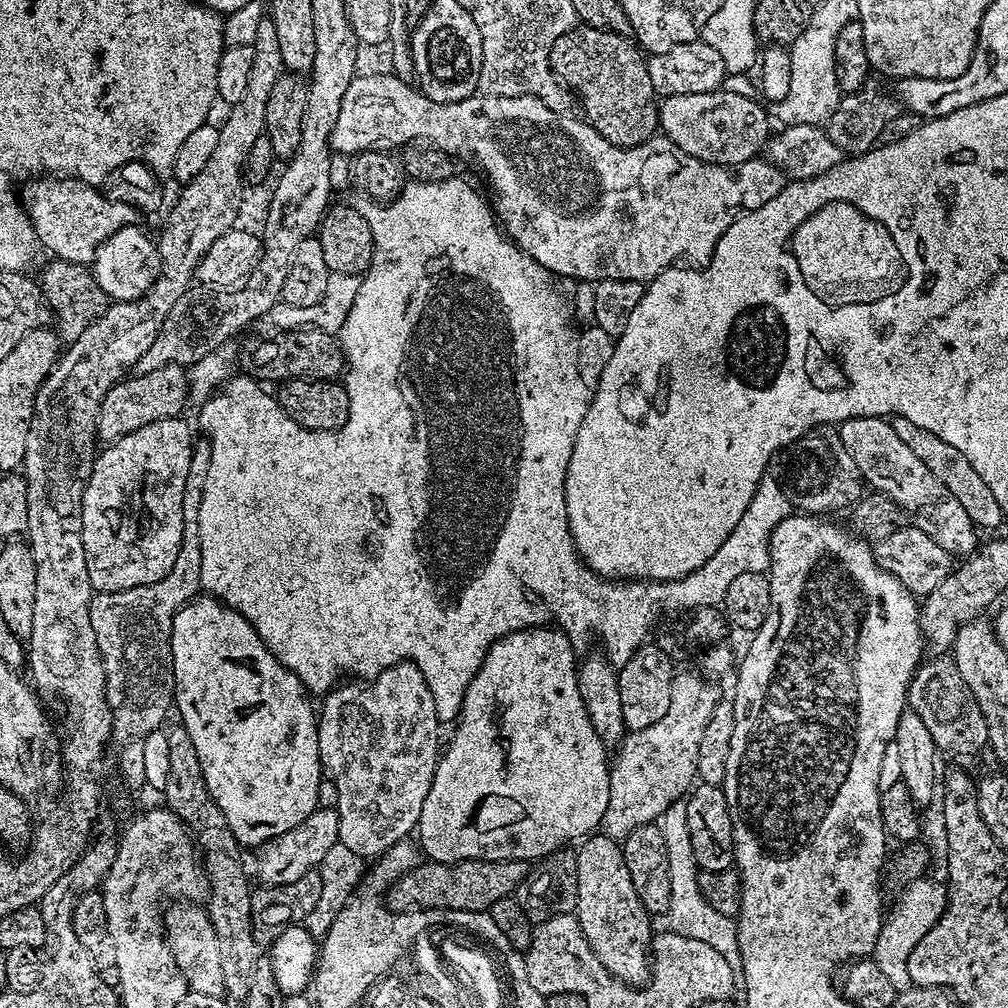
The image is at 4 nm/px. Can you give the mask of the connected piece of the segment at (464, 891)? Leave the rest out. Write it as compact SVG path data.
M459 860L456 864L437 864L435 862L420 862L415 868L407 869L389 886L392 892L392 904L396 908L404 905L423 904L429 906L444 906L446 910L464 910L487 913L498 902L498 898L512 896L519 884L526 878L529 865L523 860Z

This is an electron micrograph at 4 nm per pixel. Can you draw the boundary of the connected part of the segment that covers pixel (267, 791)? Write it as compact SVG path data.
M207 594L189 600L187 604L182 606L182 610L178 610L178 614L174 614L172 669L174 670L174 686L176 687L174 708L177 713L180 711L179 723L186 730L186 734L190 734L190 742L194 742L194 750L198 753L198 762L202 762L202 778L206 778L206 790L210 790L210 794L214 798L214 802L218 802L222 814L226 814L227 831L232 832L233 838L238 843L252 848L255 844L264 846L269 842L275 842L282 834L297 828L311 812L316 811L318 786L322 779L322 773L320 773L322 754L318 750L318 732L316 730L318 712L314 704L312 708L313 697L305 690L303 682L293 672L286 670L286 666L282 666L282 662L278 662L278 658L274 658L274 654L270 654L270 650L262 642L262 638L258 638L258 630L254 630L254 626L250 626L250 622L246 618L242 618L240 612L236 612L227 604L217 600L216 597Z

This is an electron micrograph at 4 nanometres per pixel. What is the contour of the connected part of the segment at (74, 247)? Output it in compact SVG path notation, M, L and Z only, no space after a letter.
M36 178L32 182L24 196L22 192L22 203L32 220L37 241L43 247L45 244L57 260L91 265L106 238L137 223L137 209L109 200L99 187L84 184L75 178Z

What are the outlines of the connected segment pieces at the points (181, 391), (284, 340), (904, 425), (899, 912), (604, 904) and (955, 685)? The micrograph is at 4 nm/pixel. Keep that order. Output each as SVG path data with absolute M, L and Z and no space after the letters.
M180 364L162 366L148 374L132 374L107 391L99 408L97 437L104 442L111 442L119 437L141 429L150 422L165 420L168 417L179 417L185 402L190 396L190 382L185 367Z
M321 328L280 330L269 340L260 340L248 352L247 375L261 382L276 380L336 380L345 371L344 352L337 337Z
M905 416L891 417L891 422L898 438L902 438L902 442L906 442L910 450L914 450L914 455L924 463L926 470L930 470L930 474L934 474L934 478L938 478L938 482L942 482L942 486L946 486L946 490L950 490L950 494L958 498L958 506L962 506L962 510L970 514L977 529L996 528L1000 523L1005 523L1002 506L998 506L990 486L982 482L978 470L974 470L974 466L970 466L970 462L966 462L966 458L962 458L962 454L958 454L958 450L954 450L950 442L942 442L938 434L930 434L930 430L922 430L922 426L914 426L914 422L910 422L910 418Z
M914 878L910 884L904 888L904 893L900 896L900 901L896 904L896 909L887 913L882 930L878 934L878 942L876 943L876 951L874 959L878 962L878 970L882 970L882 974L886 974L887 980L896 988L897 992L905 992L906 989L913 987L910 978L910 970L908 969L908 959L914 951L914 946L918 946L918 942L922 942L922 938L926 938L926 934L938 922L938 918L942 918L942 914L948 905L948 890L943 883L935 884L932 880L920 880L924 878Z
M593 834L579 841L576 857L578 858L578 898L574 915L582 926L582 934L586 942L592 947L598 962L602 962L605 970L623 984L633 986L647 984L650 979L650 953L654 935L653 917L638 899L634 882L630 882L630 870L626 870L623 847L608 836Z
M951 655L928 658L921 663L908 684L906 704L914 714L918 714L918 718L922 718L923 725L930 732L930 738L934 738L941 753L972 756L975 752L985 751L988 731L982 718L982 710L972 697L966 682L962 680Z

